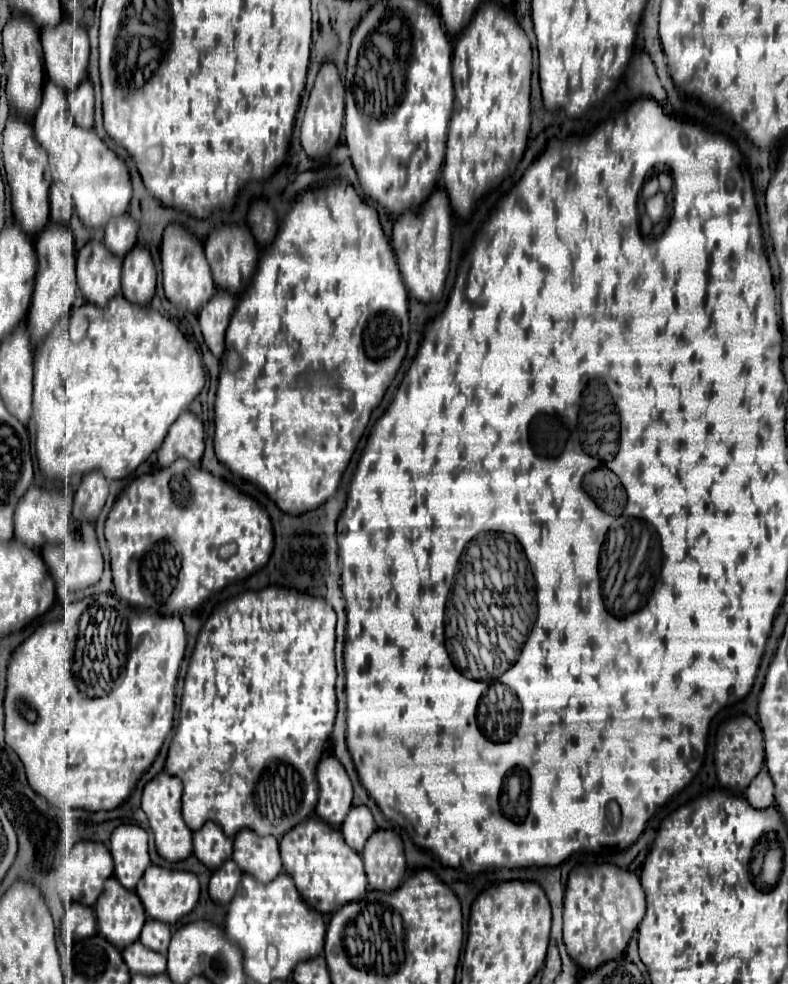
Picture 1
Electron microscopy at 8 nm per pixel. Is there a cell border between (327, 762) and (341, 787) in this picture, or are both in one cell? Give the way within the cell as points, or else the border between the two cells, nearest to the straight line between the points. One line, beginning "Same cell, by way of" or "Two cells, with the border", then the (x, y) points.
Same cell, by way of (334, 775)

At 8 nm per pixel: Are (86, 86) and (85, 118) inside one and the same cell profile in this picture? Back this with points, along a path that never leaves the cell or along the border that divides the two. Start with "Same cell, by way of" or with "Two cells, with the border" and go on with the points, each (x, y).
Same cell, by way of (87, 110)

